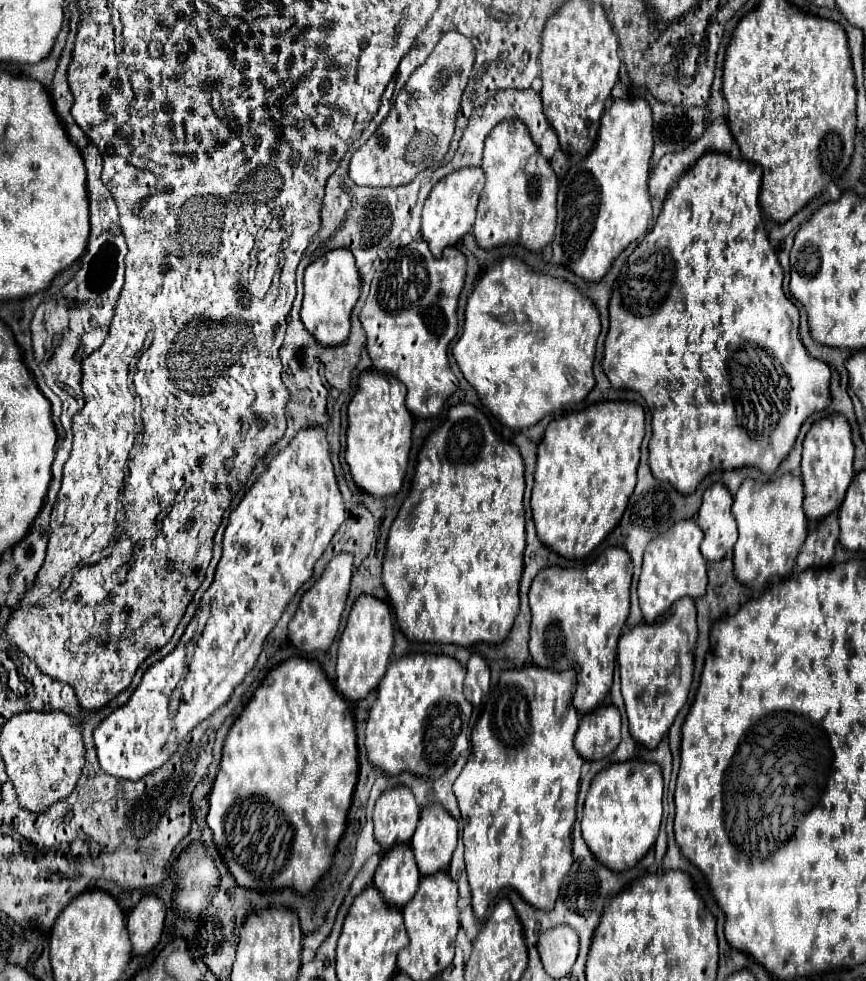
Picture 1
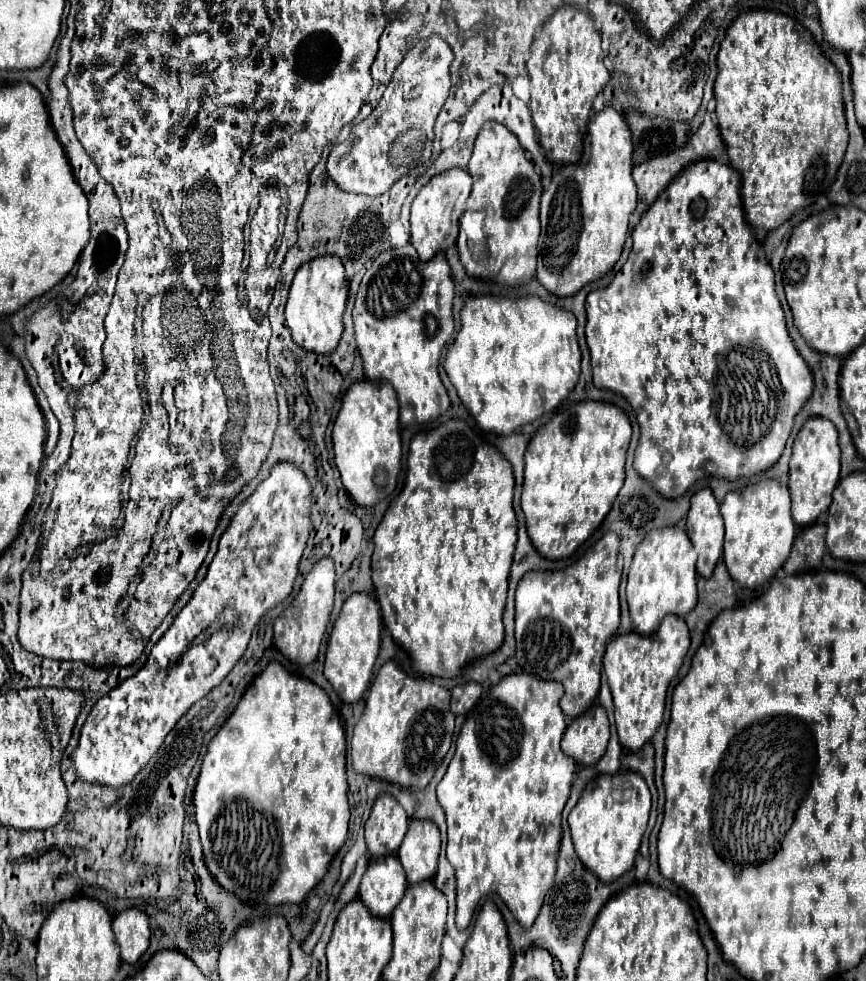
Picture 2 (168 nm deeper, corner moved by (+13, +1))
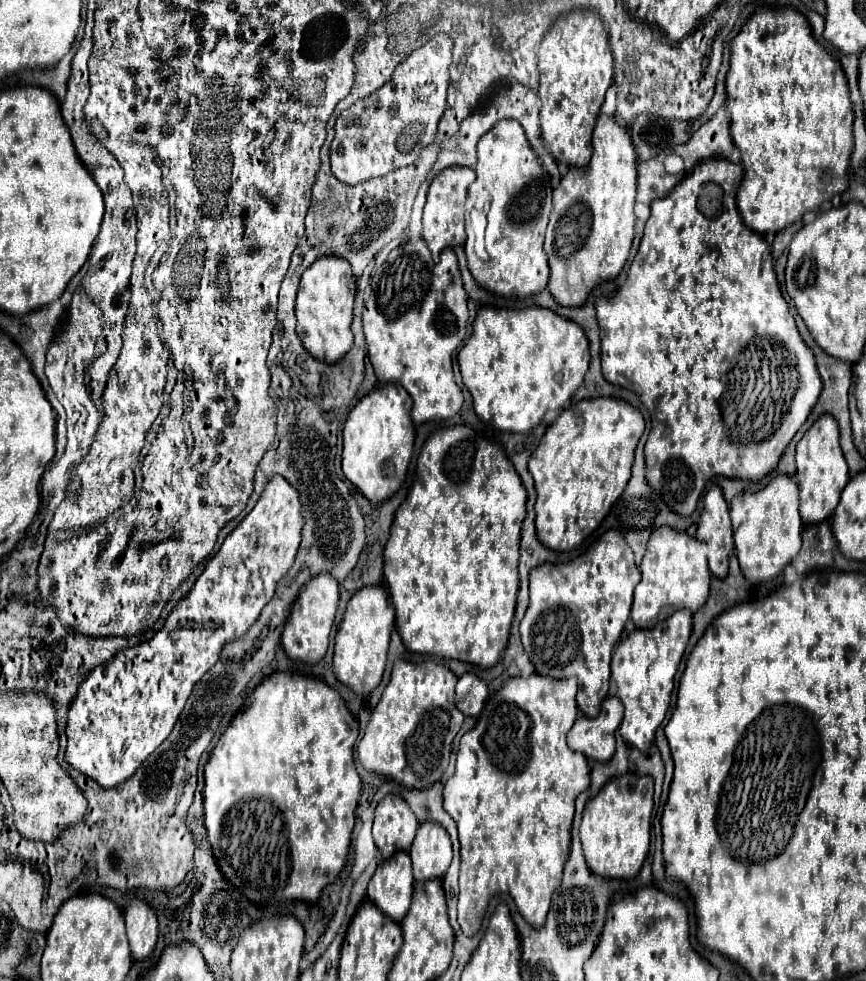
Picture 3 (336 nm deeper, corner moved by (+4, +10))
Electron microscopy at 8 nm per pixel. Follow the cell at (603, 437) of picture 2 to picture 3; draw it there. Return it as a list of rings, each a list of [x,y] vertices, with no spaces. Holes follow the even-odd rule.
[[[613,397],[579,401],[557,417],[529,459],[537,491],[535,529],[543,545],[571,551],[599,527],[631,477],[633,451],[643,429],[641,411]]]

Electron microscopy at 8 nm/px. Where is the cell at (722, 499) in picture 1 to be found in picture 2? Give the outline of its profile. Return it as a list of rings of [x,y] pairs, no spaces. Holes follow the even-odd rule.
[[[710,488],[698,490],[690,502],[692,504],[686,518],[686,532],[698,552],[696,570],[700,576],[708,578],[722,556],[724,526],[720,506]]]

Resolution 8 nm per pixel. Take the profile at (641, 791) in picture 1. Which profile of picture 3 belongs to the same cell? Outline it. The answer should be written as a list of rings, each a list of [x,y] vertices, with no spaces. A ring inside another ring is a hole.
[[[627,773],[611,779],[585,807],[581,821],[581,847],[593,873],[605,879],[633,879],[649,853],[653,813],[653,781]]]

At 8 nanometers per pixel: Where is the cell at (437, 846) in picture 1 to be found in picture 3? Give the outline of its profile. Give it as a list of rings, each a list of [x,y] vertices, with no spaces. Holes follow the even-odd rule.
[[[421,823],[417,837],[409,849],[409,855],[413,861],[415,881],[443,879],[453,859],[449,833],[437,823]]]

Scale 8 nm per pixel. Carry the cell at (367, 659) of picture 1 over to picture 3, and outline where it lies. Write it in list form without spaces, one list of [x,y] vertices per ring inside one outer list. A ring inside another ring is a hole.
[[[381,585],[363,587],[347,603],[345,617],[335,635],[333,671],[341,683],[345,683],[351,691],[355,691],[361,697],[367,697],[383,679],[389,635],[393,627],[395,627],[395,607],[385,587]]]

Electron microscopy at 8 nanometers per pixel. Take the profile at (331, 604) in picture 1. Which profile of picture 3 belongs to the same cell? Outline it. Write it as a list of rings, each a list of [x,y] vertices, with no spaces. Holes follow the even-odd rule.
[[[319,575],[319,577],[311,579],[301,589],[301,593],[299,593],[297,601],[293,603],[293,609],[287,617],[283,635],[281,635],[281,647],[283,647],[283,651],[287,653],[289,659],[315,665],[325,657],[327,647],[329,647],[331,625],[333,625],[333,619],[335,619],[337,601],[339,601],[339,583],[333,577]]]

